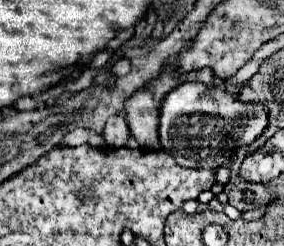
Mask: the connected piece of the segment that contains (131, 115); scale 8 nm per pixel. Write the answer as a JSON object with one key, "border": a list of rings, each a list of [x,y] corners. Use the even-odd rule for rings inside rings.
{"border":[[[176,71],[162,73],[160,79],[150,83],[144,91],[126,99],[126,121],[132,137],[148,151],[162,149],[158,139],[158,111],[164,95],[178,83]]]}

